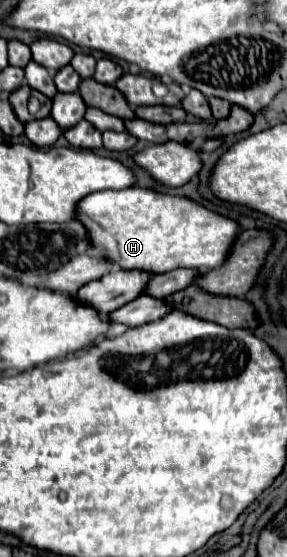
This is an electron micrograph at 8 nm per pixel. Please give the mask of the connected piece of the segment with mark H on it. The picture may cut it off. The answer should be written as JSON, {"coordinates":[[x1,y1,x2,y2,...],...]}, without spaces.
{"coordinates":[[142,188,92,192,84,196,84,200,80,200,76,208,76,218,82,220,84,228,88,228,88,236,92,236,92,248,100,248,106,260,122,270,142,270,150,274,164,274,176,268,216,268,228,258,228,248,238,234,238,224,234,220,218,216,190,198,160,194]]}

